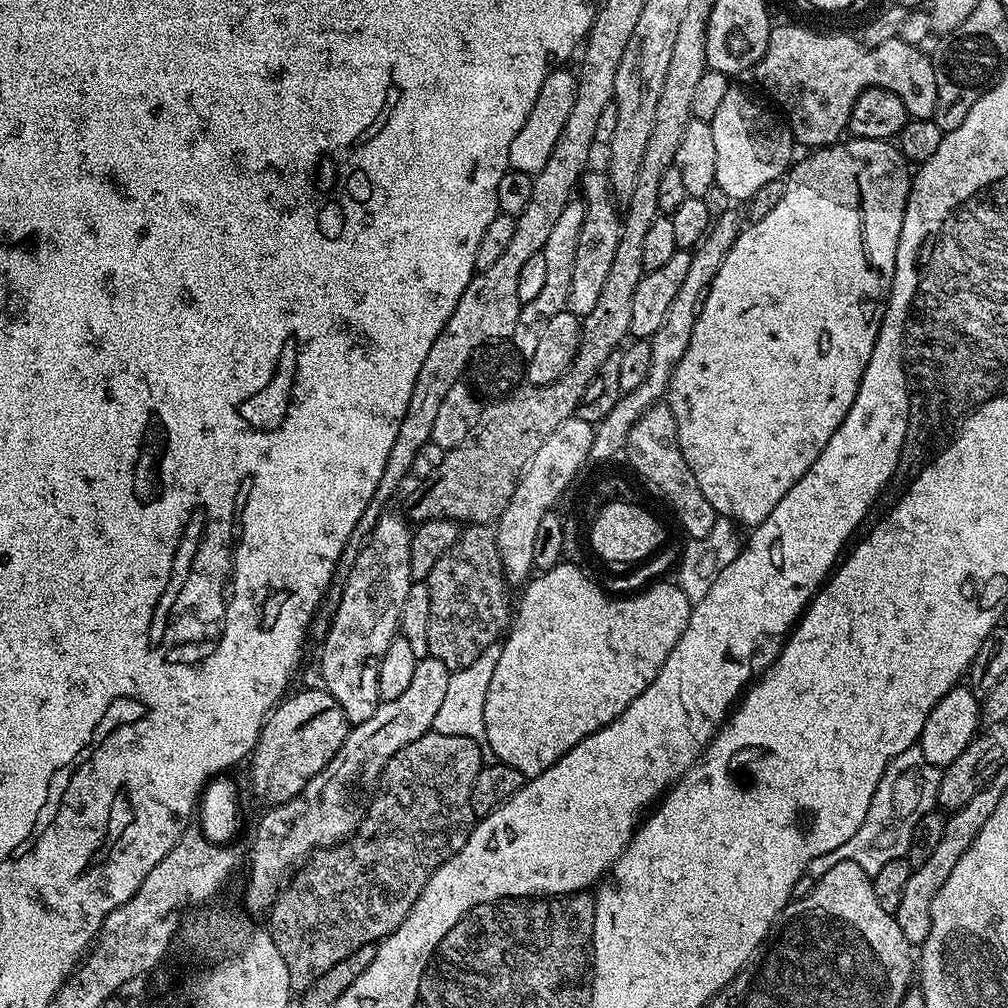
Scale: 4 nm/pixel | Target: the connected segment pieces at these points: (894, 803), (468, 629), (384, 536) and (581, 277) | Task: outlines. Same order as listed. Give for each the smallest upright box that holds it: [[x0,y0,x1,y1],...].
[[807,746,941,878],[426,524,514,670],[320,510,413,726],[567,171,622,318]]

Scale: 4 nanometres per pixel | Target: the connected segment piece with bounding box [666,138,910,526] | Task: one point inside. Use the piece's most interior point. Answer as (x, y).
(779, 347)

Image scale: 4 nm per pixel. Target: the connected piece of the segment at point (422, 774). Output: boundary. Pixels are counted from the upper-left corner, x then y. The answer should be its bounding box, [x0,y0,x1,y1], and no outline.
[266,730,482,993]

